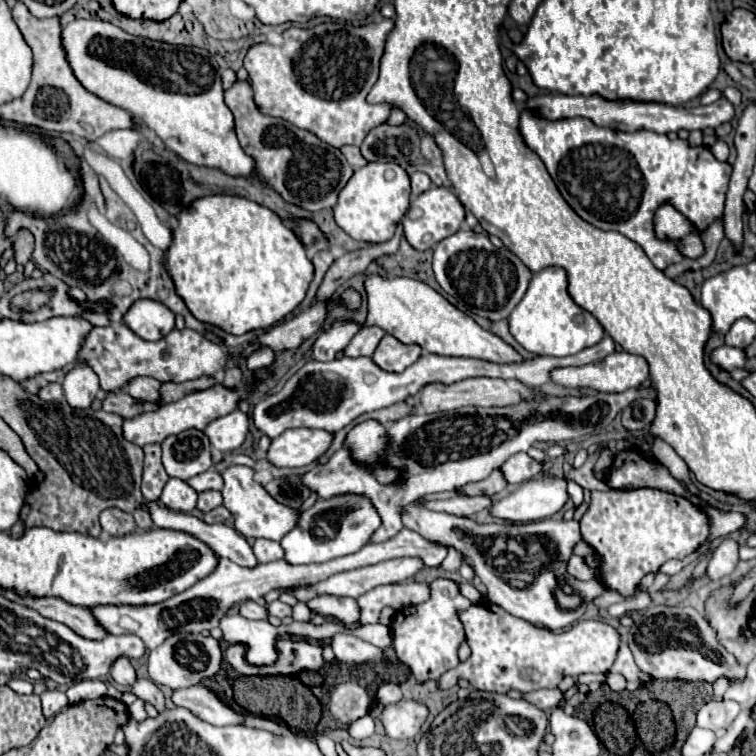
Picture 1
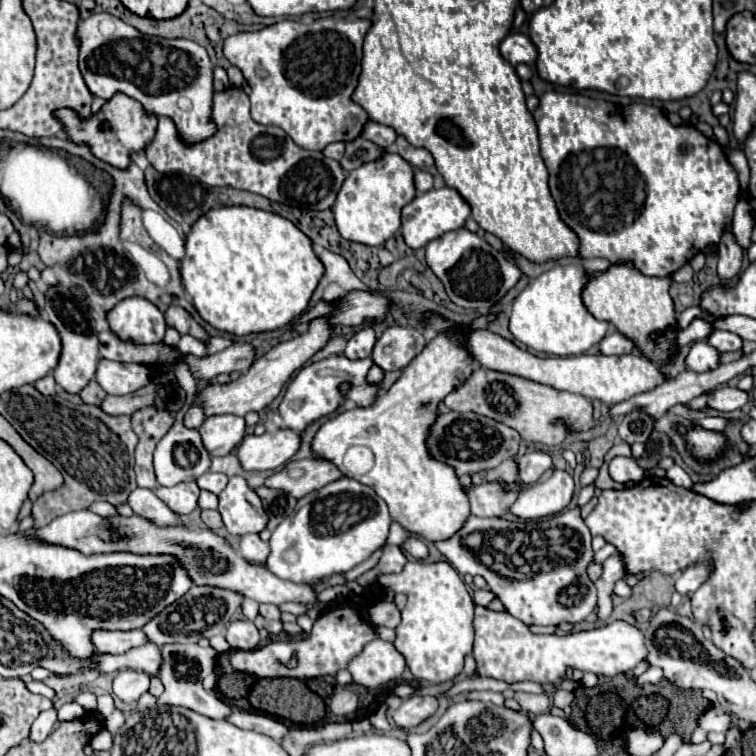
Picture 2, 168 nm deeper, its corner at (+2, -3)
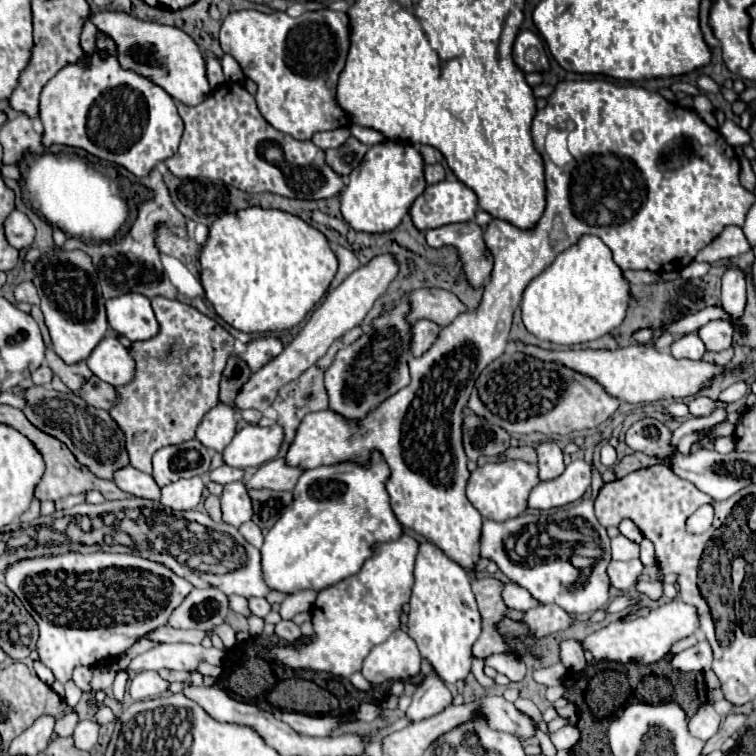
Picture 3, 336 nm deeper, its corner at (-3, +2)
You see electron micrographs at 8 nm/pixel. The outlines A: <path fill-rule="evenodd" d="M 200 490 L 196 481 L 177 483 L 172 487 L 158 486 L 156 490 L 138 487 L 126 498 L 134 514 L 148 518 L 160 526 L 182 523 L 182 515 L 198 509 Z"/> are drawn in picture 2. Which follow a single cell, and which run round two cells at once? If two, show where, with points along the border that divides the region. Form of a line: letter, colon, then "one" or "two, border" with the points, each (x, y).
A: two, border (154, 490), (153, 492), (179, 518)

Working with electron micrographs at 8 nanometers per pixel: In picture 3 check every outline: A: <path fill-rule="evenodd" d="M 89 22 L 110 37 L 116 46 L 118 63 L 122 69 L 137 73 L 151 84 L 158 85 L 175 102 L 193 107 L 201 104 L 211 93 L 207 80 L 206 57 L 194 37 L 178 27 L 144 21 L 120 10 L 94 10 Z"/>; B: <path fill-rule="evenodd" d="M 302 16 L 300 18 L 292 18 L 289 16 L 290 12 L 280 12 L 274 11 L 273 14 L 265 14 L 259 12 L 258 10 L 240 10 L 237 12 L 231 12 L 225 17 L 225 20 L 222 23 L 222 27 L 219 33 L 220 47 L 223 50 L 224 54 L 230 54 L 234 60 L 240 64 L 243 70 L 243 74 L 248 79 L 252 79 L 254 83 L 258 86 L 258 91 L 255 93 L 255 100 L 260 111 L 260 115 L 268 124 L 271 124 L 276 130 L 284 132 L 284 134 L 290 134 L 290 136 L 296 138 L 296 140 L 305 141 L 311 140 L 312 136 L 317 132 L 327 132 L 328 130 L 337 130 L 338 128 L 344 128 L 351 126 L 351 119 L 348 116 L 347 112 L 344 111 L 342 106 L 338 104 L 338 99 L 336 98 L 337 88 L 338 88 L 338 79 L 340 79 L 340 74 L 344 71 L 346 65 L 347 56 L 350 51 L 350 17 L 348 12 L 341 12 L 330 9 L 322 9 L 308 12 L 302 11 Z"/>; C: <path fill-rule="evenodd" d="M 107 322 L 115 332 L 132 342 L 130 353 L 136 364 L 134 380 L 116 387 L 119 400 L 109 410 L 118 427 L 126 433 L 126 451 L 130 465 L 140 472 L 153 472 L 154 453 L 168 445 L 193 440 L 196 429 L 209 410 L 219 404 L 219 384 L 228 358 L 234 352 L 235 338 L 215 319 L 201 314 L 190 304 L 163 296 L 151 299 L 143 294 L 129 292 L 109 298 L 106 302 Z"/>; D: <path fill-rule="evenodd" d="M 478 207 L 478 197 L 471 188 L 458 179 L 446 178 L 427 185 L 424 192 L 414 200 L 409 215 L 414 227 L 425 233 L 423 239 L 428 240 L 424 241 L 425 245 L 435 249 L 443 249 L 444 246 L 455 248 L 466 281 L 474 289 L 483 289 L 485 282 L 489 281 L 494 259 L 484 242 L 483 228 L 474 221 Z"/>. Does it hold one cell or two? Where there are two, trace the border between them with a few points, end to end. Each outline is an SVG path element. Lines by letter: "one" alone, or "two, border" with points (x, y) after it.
A: one
B: one
C: two, border (151, 299), (151, 308), (158, 323), (158, 331), (149, 339), (132, 343)
D: two, border (473, 221), (447, 223), (427, 229), (424, 232)

